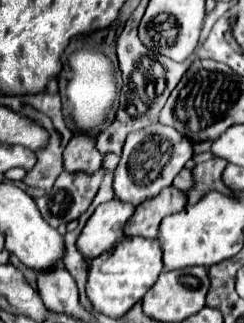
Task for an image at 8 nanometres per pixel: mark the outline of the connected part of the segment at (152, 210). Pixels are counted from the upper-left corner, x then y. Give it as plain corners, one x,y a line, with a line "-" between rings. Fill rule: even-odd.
166,187
158,197
148,199
146,203
136,207
134,215
124,225
124,235
156,239
160,221
170,213
182,211
184,207
186,207
186,193
178,191
176,187

